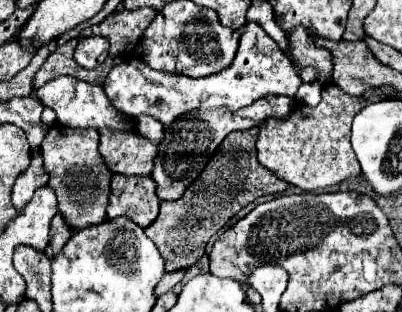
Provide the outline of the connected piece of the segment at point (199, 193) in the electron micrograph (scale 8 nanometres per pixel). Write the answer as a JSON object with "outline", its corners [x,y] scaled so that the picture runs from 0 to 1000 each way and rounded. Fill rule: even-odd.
{"outline":[[[637,410],[607,423],[577,423],[542,468],[537,494],[522,506],[498,571],[433,647],[403,647],[398,686],[378,724],[363,731],[363,756],[393,788],[403,827],[413,833],[413,872],[448,859],[473,859],[502,827],[517,769],[557,731],[607,660],[652,635],[697,622],[716,590],[697,583],[682,558],[667,558],[657,532],[637,513]]]}

